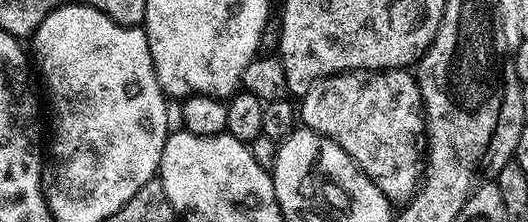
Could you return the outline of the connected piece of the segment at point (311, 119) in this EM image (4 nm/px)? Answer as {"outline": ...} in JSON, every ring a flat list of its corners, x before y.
{"outline":[[389,68,383,72,354,70,317,78,298,102,298,118,307,129,338,144,355,160,360,170,393,203,412,197,422,177,422,139,425,137,420,89,407,69]]}

